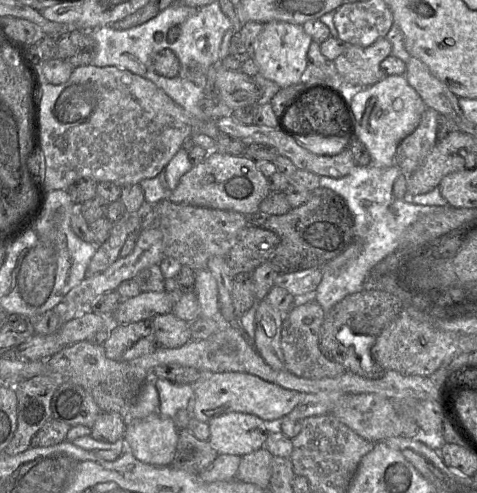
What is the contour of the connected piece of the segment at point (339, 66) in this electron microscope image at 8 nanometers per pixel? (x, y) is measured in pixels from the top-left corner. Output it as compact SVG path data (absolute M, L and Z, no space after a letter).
M381 38L368 47L346 44L344 52L333 61L333 64L350 87L366 89L385 77L380 64L390 55L391 43L387 38Z

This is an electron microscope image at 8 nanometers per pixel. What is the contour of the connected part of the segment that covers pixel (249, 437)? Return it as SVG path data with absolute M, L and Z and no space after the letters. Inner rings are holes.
M238 412L212 418L208 425L211 447L218 454L240 457L265 447L270 432L277 428L257 416Z

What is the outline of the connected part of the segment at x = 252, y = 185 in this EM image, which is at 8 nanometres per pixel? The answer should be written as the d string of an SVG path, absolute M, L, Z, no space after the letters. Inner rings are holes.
M212 151L180 178L176 189L167 199L175 204L227 210L255 217L259 213L261 202L270 192L268 178L259 170L254 160L244 154L233 156Z

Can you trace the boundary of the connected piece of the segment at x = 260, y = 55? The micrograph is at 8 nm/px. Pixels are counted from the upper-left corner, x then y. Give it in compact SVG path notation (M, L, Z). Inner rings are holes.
M271 21L263 26L256 40L254 59L260 74L275 82L280 88L286 88L303 81L307 69L307 54L313 39L303 26L284 21Z

